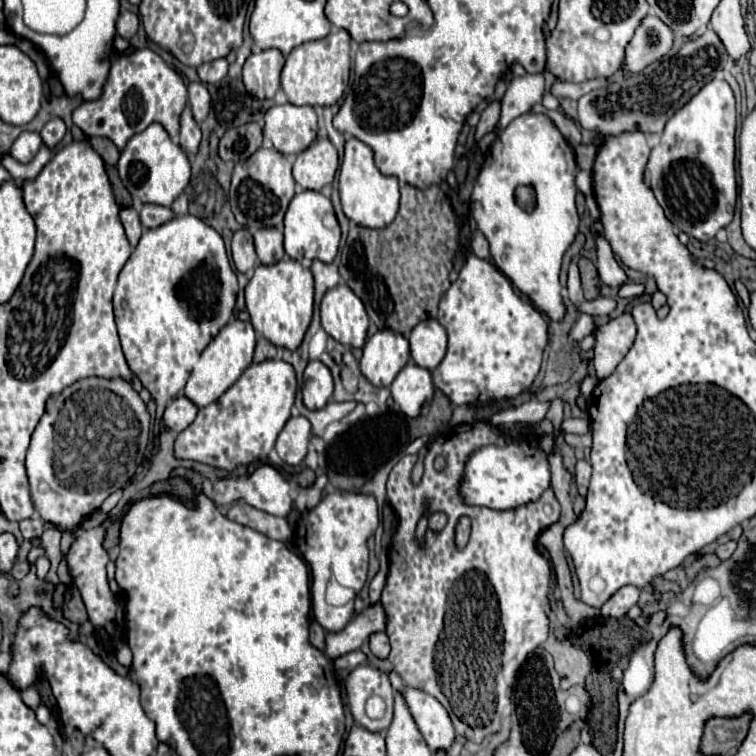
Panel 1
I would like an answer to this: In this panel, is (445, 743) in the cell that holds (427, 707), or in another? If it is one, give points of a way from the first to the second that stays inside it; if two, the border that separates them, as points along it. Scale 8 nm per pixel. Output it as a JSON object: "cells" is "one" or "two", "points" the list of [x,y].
{"cells":"one","points":[[444,733]]}

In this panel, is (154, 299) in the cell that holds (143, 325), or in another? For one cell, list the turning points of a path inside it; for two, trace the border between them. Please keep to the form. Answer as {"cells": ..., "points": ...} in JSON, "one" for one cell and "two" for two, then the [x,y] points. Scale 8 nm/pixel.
{"cells":"one","points":[[156,313]]}

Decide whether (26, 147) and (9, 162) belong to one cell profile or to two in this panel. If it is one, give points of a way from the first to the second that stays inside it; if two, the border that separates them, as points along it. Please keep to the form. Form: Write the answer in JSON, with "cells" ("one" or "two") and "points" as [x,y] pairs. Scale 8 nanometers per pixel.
{"cells":"two","points":[[9,152],[13,159],[16,159],[17,161],[20,161],[24,164],[30,163],[35,158],[35,155],[40,151],[40,148],[44,144]]}

